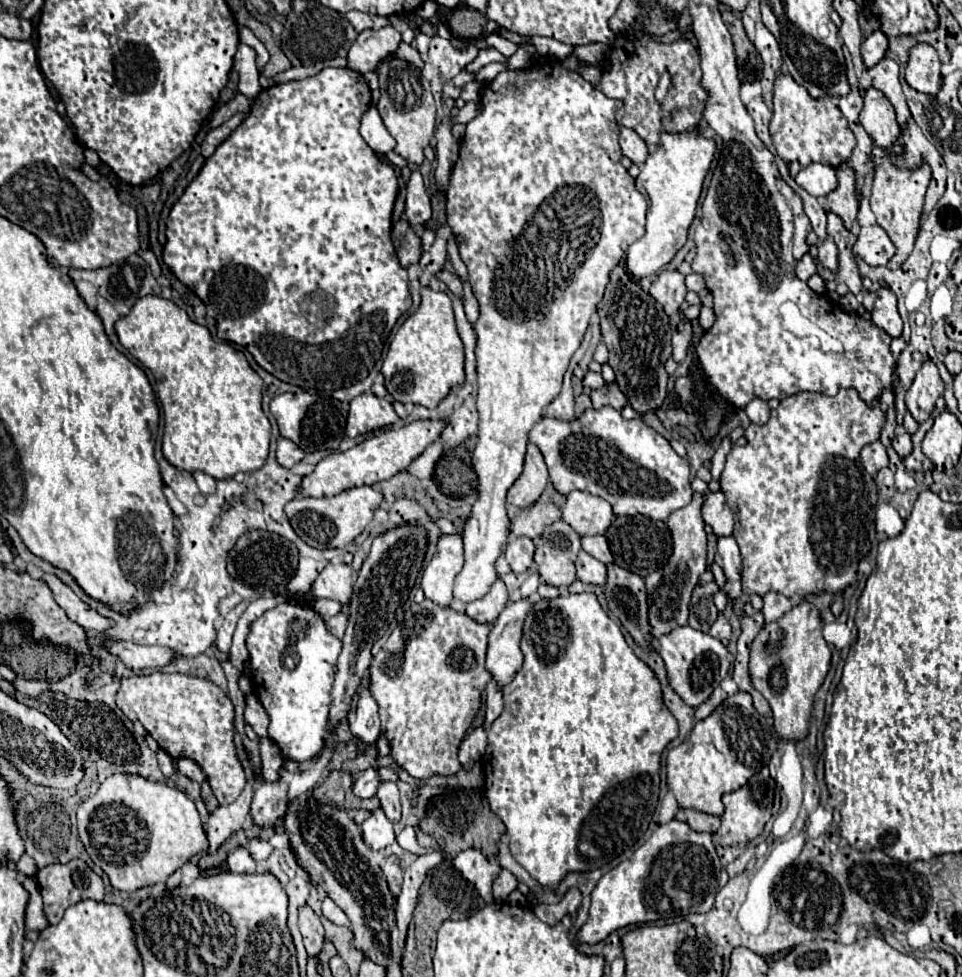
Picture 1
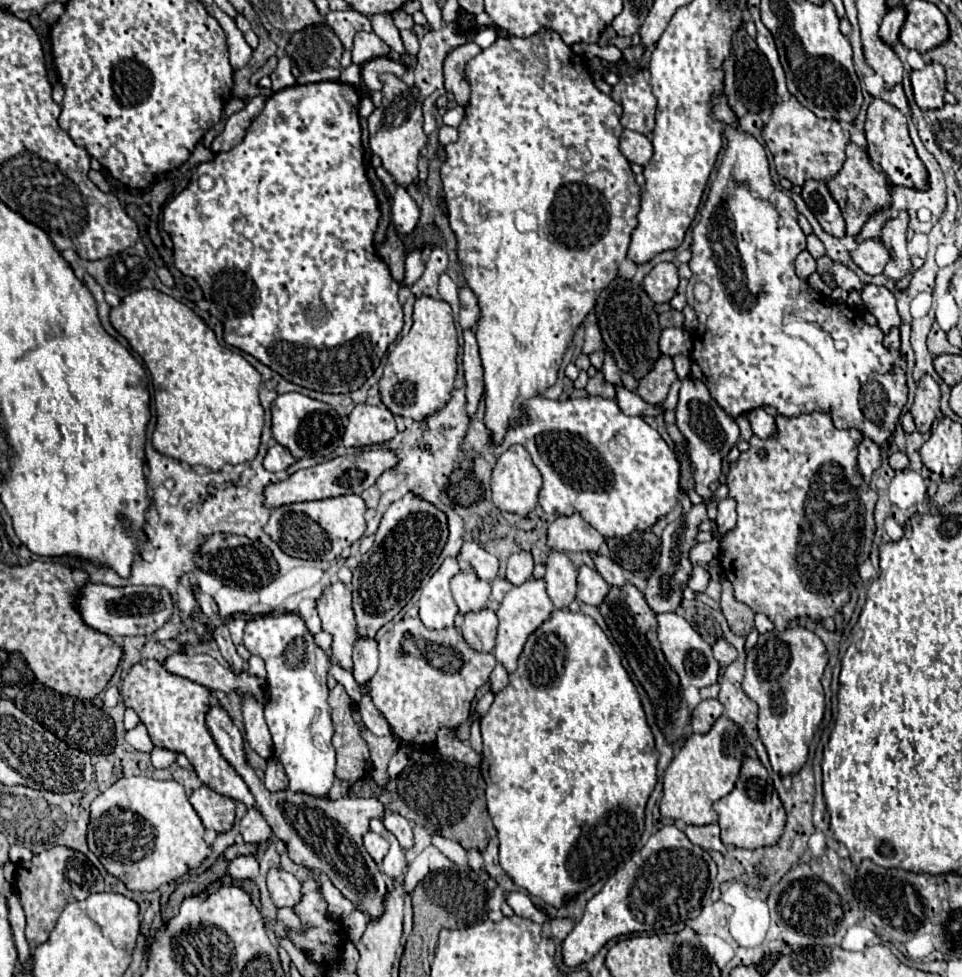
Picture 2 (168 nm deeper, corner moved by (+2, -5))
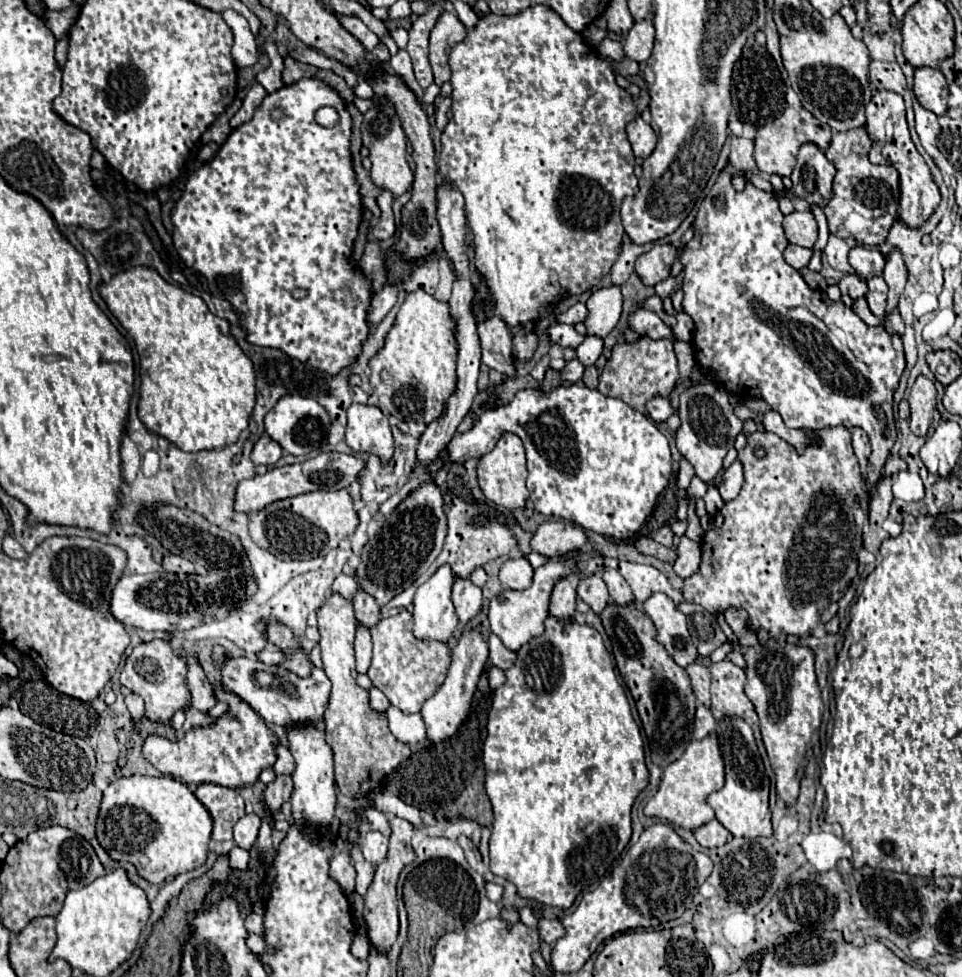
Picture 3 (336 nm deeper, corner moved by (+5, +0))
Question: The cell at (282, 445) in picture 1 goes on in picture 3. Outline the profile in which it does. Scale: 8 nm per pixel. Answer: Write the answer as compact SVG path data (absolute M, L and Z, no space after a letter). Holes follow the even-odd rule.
M266 433L256 441L250 455L254 465L274 465L280 457L282 457L282 447L276 441L272 441Z

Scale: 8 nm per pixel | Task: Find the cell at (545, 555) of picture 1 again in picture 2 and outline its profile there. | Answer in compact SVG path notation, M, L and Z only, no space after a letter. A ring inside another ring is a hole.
M549 550L547 564L545 564L545 584L547 594L553 600L555 608L565 608L571 600L575 600L575 588L577 588L577 568L567 558L565 552Z

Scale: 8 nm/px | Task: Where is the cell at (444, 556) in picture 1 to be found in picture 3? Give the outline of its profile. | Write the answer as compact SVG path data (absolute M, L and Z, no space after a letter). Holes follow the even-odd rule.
M442 565L414 595L414 637L426 641L448 643L458 627L450 589L454 573Z

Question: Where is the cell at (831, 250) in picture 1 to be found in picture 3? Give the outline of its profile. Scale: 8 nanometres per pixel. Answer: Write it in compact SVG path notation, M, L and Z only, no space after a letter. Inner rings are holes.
M844 275L844 279L838 283L840 291L844 295L850 295L852 299L860 299L860 297L866 297L868 293L868 287L864 281L860 281L856 275Z

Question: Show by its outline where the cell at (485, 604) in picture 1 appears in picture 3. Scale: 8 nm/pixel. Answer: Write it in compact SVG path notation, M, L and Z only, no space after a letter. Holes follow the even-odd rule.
M480 625L478 629L472 629L468 633L464 633L458 643L452 649L452 663L446 675L446 681L440 685L440 689L422 705L422 719L426 723L426 737L432 743L438 743L442 739L448 739L450 735L454 735L454 731L458 731L458 727L462 725L462 721L466 719L468 711L470 711L470 701L472 701L472 693L476 689L478 677L484 669L484 663L488 659L488 647L486 647L486 635L488 631Z

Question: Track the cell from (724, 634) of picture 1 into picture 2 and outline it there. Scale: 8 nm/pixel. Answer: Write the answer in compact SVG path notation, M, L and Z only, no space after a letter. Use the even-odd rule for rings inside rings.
M721 636L721 638L713 644L713 656L715 656L715 660L717 660L719 664L727 666L727 664L731 664L731 662L737 658L737 650L727 642L725 636Z

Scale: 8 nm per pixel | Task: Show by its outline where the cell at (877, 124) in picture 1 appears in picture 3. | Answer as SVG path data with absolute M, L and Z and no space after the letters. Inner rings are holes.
M894 91L874 93L872 101L866 105L866 129L870 131L870 137L874 139L874 145L870 149L870 161L882 163L882 165L892 165L900 173L900 183L902 183L900 211L898 211L900 221L910 229L918 229L938 207L940 191L932 179L928 165L924 163L922 155L918 153L918 149L914 147L914 143L910 139L902 95L898 95Z

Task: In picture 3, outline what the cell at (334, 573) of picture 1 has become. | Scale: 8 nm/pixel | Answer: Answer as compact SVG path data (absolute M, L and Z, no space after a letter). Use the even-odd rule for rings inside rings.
M332 593L332 597L318 609L318 629L324 671L332 681L332 693L324 721L326 721L326 743L334 751L336 785L342 795L362 799L370 791L380 789L384 785L384 777L390 775L404 759L410 757L412 747L400 743L390 733L386 715L374 711L370 707L368 691L356 685L358 675L354 669L356 619L352 601L344 599L338 593Z

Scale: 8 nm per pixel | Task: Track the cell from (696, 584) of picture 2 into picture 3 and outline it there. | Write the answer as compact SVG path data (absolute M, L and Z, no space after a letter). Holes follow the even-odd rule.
M682 535L678 545L678 559L674 563L674 573L682 579L690 577L698 569L698 563L700 563L700 545Z

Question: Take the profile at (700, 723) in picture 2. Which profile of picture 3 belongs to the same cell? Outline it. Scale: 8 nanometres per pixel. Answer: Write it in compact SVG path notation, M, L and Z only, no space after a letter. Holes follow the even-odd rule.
M698 705L696 709L696 721L694 721L694 739L704 739L710 731L714 731L716 719L712 711L704 705Z

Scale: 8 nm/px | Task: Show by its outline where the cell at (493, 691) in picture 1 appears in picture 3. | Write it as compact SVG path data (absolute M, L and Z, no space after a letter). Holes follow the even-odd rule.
M490 633L490 637L488 637L488 647L490 647L490 661L492 661L492 665L496 665L496 667L500 667L500 669L504 669L504 671L514 665L514 661L516 661L516 651L510 651L508 647L504 647L498 635Z

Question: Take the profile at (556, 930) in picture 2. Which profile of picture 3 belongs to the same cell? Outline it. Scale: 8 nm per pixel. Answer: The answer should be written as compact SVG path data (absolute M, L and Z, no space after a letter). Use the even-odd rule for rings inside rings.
M540 919L538 923L538 931L540 931L540 937L542 941L546 941L548 945L554 945L560 937L564 937L564 927L558 919L554 921L548 921L548 919Z

